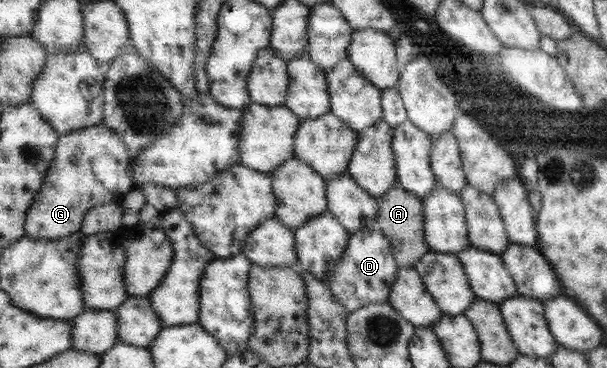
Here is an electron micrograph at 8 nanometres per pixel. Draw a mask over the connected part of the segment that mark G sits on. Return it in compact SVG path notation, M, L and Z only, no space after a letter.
M103 123L59 136L54 161L26 212L24 235L49 240L78 232L91 208L120 200L134 189L131 160L126 144Z

